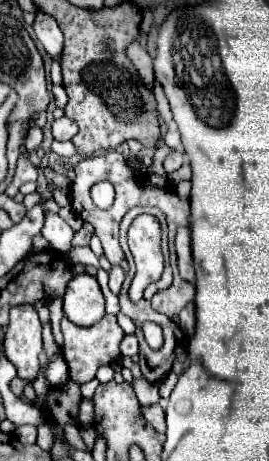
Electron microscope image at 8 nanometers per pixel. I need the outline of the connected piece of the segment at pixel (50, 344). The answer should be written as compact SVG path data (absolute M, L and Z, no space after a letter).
M50 325L42 327L42 337L44 337L44 355L50 355L50 351L60 351L60 347L56 345L56 341L50 333Z

